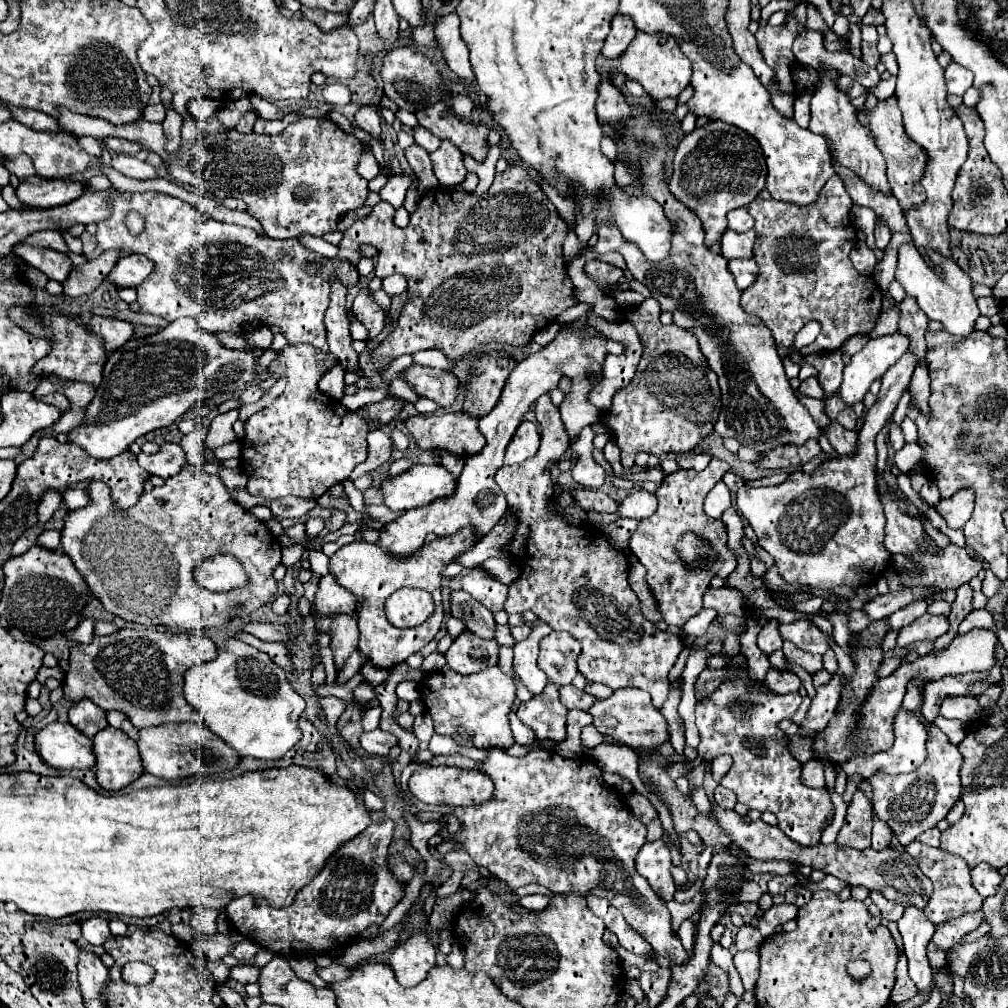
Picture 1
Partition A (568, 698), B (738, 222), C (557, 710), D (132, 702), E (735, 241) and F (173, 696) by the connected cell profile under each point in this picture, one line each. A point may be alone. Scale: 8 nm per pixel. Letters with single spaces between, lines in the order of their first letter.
A
B
C
D F
E

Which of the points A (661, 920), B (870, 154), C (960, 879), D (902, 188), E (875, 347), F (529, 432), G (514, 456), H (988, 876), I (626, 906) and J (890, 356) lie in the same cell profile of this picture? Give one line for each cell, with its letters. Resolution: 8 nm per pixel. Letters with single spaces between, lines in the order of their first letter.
A I
B
C
D
E J
F G
H

